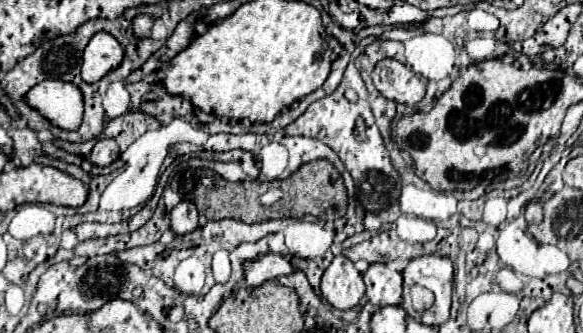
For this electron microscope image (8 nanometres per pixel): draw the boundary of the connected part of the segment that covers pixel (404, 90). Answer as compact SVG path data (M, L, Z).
M393 58L379 60L371 78L373 78L375 88L387 100L413 106L421 102L425 96L425 80L413 74L405 64Z

